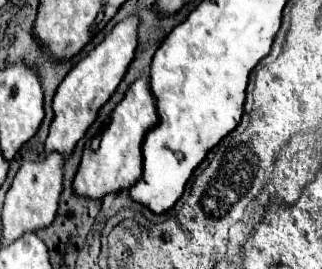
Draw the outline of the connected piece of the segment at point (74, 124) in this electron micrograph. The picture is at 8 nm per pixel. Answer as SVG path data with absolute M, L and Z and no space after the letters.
M128 17L120 21L108 35L106 39L92 49L60 83L56 89L52 109L54 109L54 119L50 123L50 135L44 143L46 153L60 153L60 155L70 155L76 147L76 143L86 135L88 127L96 121L98 109L110 99L118 83L122 81L130 61L134 59L134 51L138 45L138 17Z

